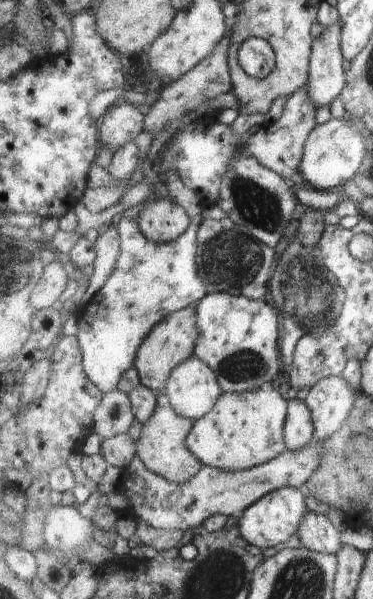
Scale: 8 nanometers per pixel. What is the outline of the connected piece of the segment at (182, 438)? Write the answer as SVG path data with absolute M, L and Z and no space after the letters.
M165 393L159 394L159 403L151 419L144 423L142 436L136 443L138 457L141 457L149 469L171 482L178 485L185 485L193 481L205 465L199 460L199 457L189 450L188 438L195 428L196 421L181 415L177 407L173 405L173 399Z

